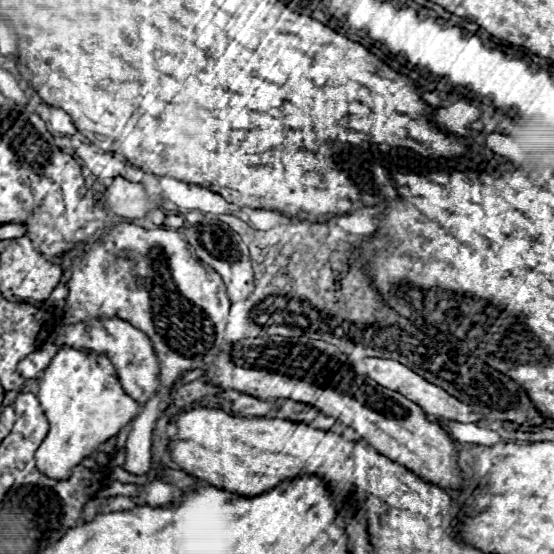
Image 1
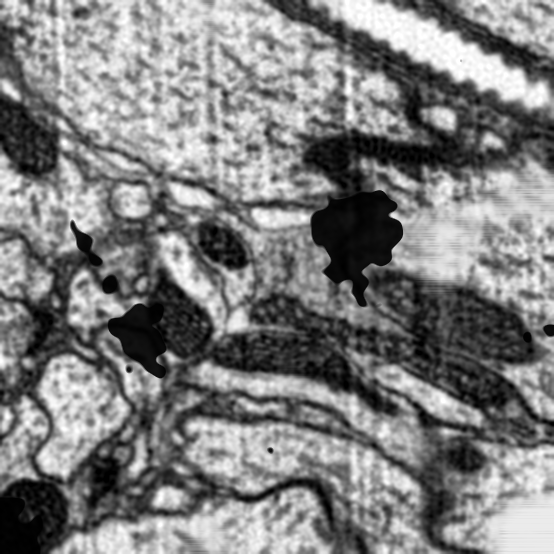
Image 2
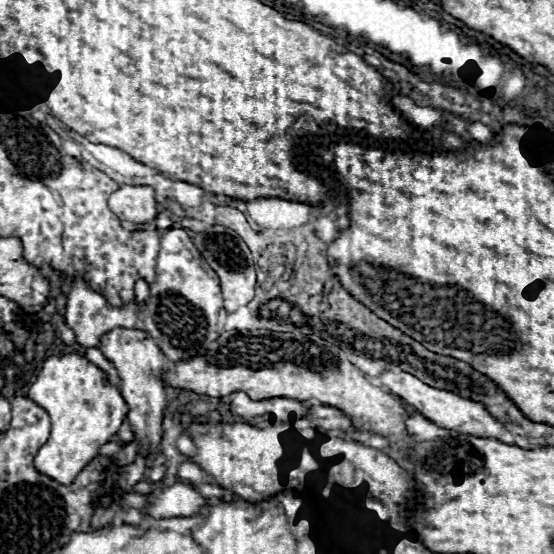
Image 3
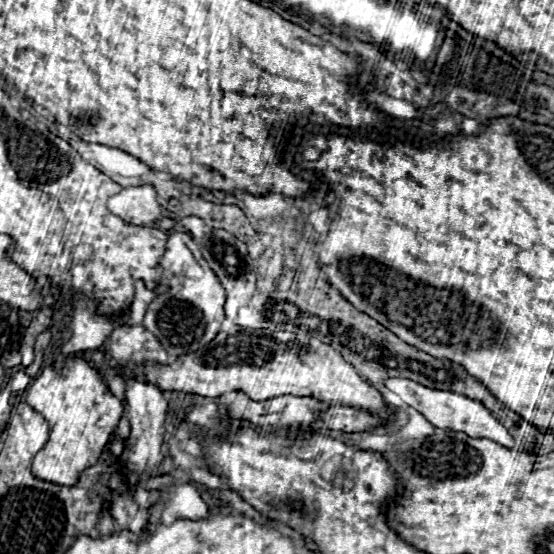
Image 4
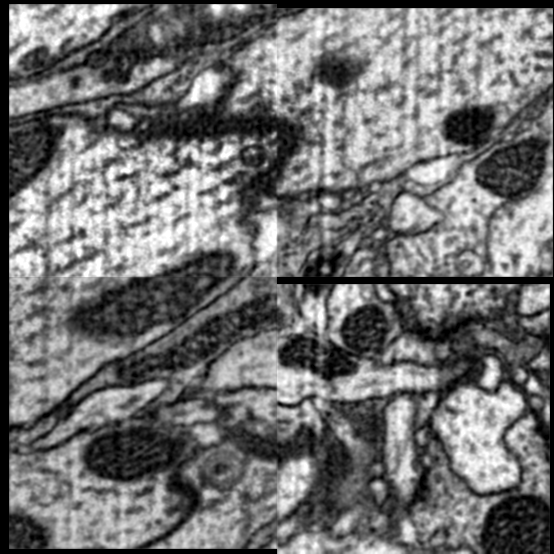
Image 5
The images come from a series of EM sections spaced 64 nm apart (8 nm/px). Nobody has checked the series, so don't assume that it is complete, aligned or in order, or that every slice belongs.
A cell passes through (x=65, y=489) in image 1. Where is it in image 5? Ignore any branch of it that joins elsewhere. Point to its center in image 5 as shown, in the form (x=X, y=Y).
(x=517, y=535)

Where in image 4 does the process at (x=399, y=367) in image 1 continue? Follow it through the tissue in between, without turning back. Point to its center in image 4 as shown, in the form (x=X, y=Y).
(x=446, y=411)

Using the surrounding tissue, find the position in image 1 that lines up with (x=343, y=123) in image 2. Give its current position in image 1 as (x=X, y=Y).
(x=343, y=123)

